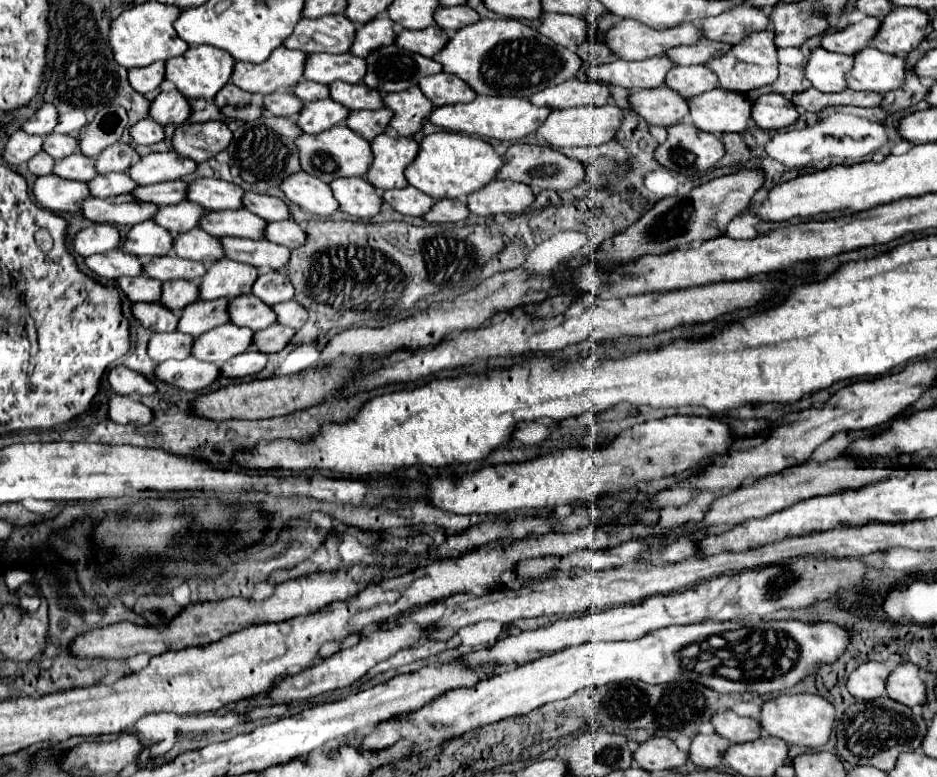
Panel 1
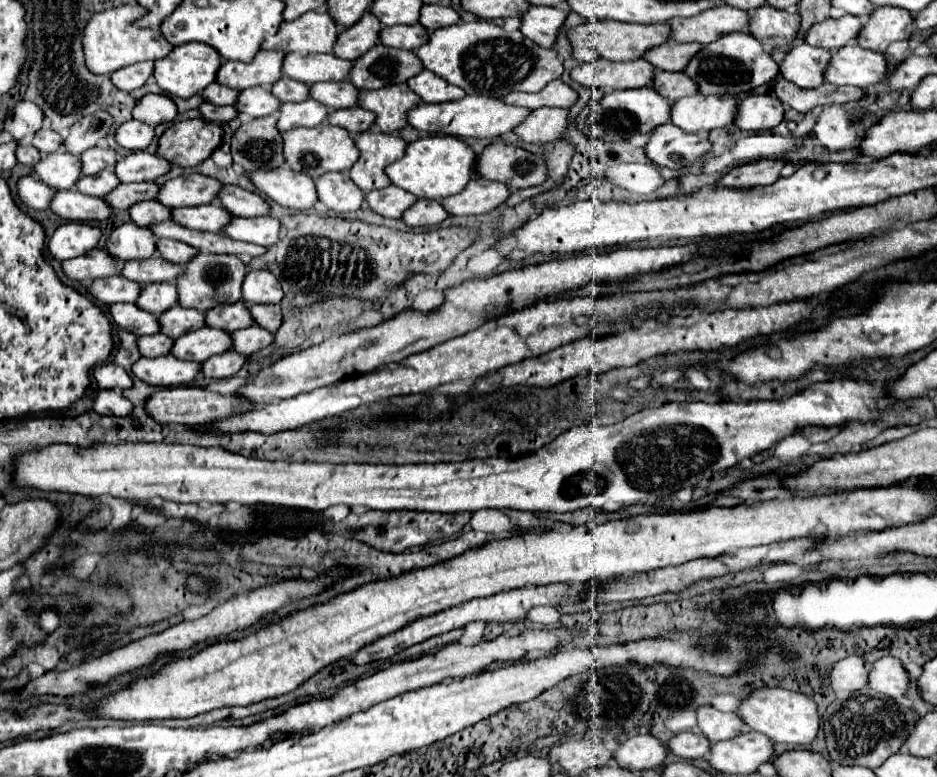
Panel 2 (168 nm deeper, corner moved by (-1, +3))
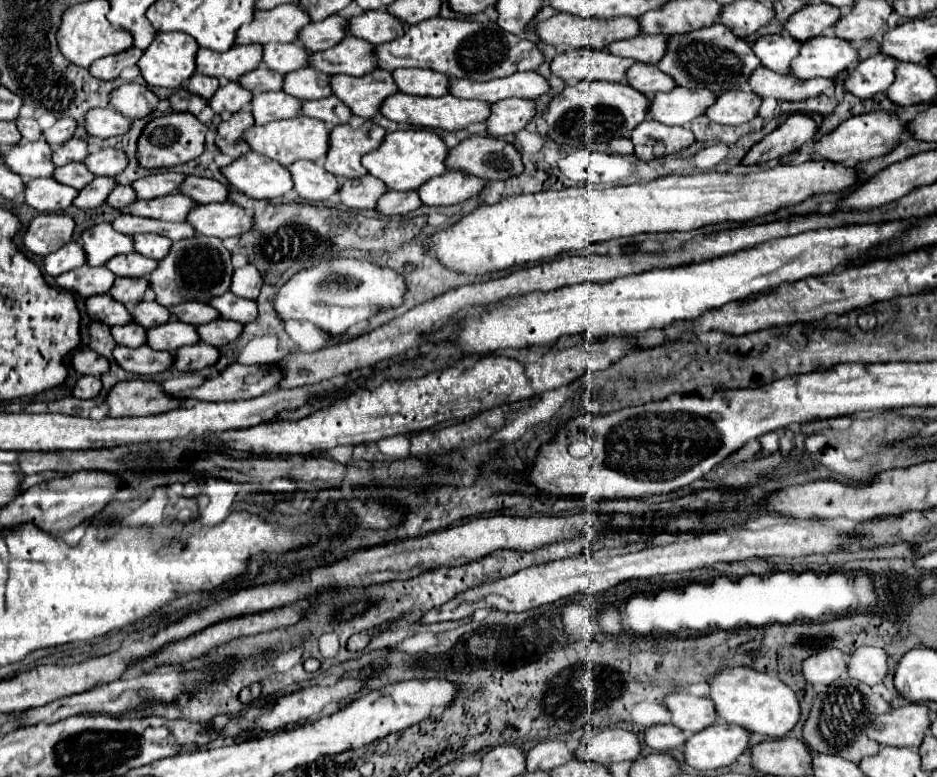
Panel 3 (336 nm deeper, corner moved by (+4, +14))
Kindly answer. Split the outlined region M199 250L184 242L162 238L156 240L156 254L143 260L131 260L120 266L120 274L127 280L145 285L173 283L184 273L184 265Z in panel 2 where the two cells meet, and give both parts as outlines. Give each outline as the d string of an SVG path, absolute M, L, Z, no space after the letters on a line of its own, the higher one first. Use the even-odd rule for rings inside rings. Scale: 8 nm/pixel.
M162 238L156 240L156 254L172 264L186 265L188 260L199 254L199 250L184 242Z
M157 254L143 260L131 260L120 266L120 274L124 278L140 285L173 283L183 273L184 265L167 262Z

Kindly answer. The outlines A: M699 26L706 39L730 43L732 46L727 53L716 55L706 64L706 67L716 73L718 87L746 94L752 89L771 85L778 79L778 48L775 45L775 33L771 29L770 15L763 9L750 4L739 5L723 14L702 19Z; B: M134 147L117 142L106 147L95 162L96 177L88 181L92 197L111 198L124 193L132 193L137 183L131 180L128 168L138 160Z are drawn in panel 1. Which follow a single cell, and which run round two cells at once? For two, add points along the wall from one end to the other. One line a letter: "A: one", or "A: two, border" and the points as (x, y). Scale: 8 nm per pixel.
A: two, border (770, 29), (757, 30), (741, 41), (731, 45)
B: two, border (127, 172), (112, 171), (98, 174)

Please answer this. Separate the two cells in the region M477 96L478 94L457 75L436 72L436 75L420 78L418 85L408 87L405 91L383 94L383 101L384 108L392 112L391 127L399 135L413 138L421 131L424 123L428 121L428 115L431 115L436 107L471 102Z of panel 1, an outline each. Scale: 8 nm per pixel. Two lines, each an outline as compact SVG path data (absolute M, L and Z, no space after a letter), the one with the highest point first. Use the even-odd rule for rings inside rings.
M447 72L424 76L418 84L436 107L471 102L478 96L460 77Z
M418 85L405 91L383 94L384 108L391 110L391 127L403 137L412 137L421 131L436 108Z

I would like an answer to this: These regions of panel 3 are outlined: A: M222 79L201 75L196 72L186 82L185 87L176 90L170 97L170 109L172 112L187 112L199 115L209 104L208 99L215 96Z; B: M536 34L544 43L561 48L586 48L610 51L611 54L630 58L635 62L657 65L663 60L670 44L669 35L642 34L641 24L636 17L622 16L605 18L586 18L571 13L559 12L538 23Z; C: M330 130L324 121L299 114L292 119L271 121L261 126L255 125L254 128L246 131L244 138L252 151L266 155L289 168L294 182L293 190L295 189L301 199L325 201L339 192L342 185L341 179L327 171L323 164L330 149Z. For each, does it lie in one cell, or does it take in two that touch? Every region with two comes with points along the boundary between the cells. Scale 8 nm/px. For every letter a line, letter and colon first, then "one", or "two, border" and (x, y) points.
A: two, border (184, 87), (191, 93), (198, 94), (207, 100)
B: two, border (641, 34), (631, 38), (614, 40), (606, 49)
C: two, border (322, 162), (299, 159), (287, 166)

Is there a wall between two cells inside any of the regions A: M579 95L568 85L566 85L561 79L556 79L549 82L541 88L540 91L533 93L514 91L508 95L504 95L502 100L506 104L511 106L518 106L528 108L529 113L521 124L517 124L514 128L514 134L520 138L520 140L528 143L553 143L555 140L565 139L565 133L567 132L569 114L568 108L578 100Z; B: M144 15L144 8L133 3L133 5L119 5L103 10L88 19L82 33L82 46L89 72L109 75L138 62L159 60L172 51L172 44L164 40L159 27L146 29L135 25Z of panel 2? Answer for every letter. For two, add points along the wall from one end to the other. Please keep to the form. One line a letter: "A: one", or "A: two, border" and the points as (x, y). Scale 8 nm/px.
A: two, border (567, 109), (543, 106), (535, 107), (529, 111)
B: one

